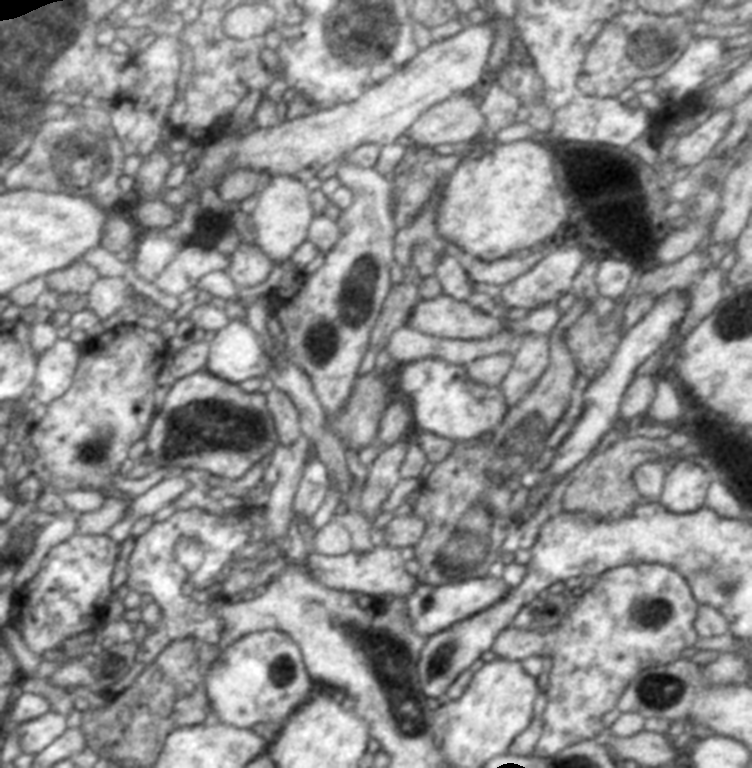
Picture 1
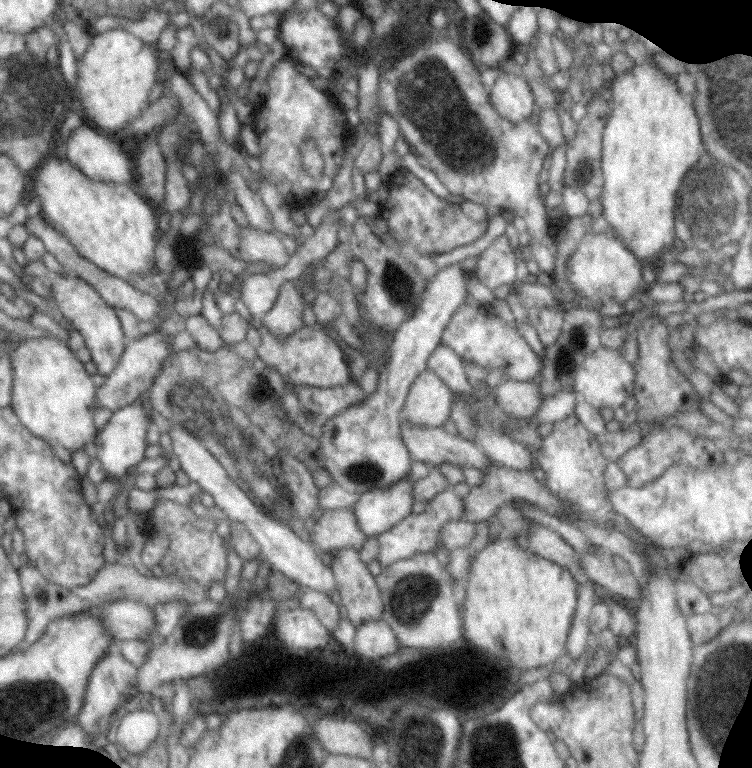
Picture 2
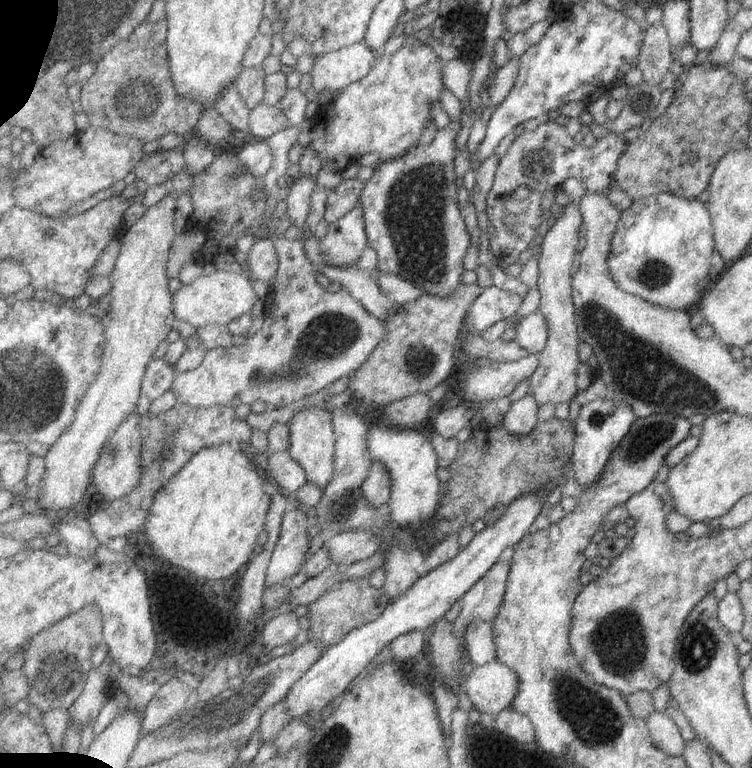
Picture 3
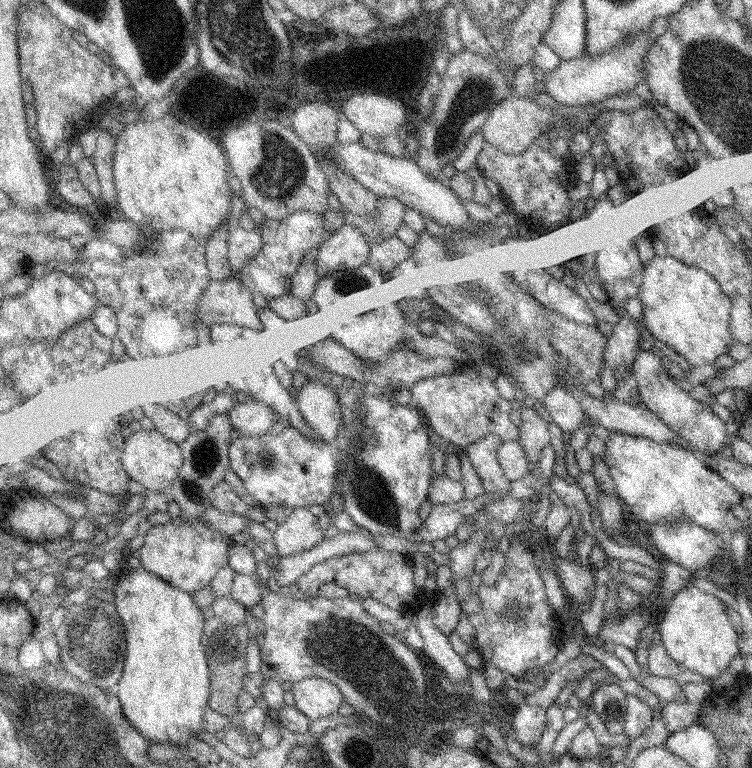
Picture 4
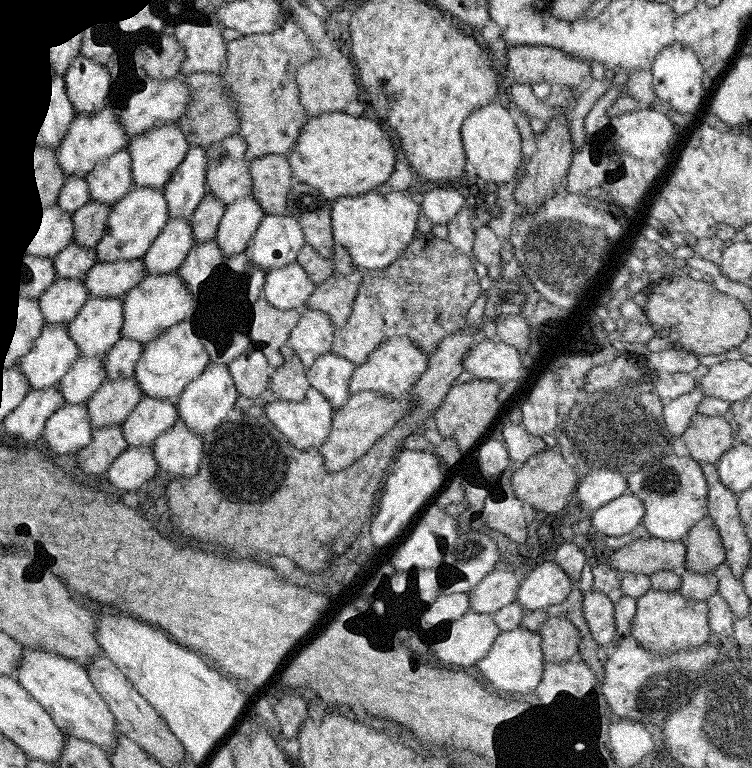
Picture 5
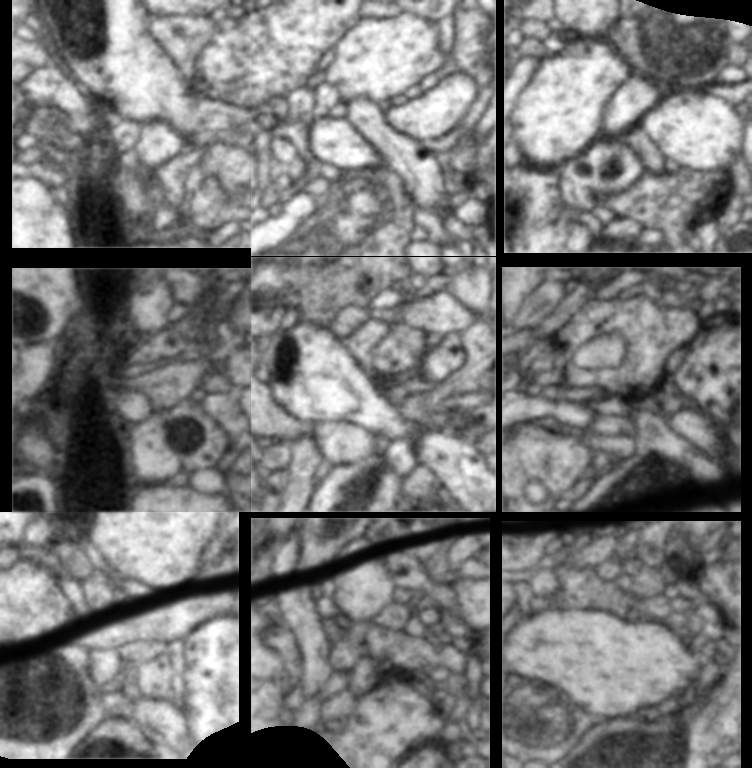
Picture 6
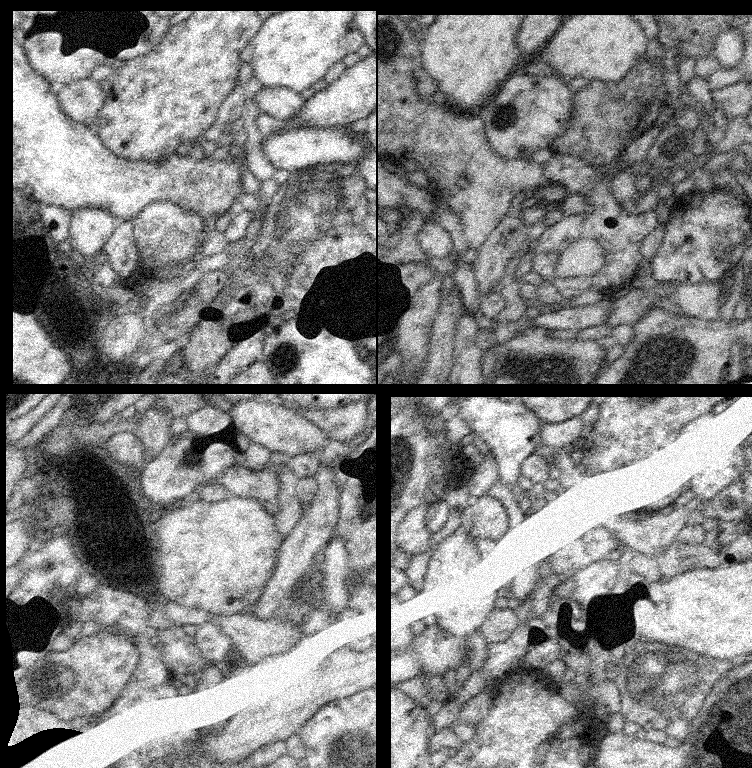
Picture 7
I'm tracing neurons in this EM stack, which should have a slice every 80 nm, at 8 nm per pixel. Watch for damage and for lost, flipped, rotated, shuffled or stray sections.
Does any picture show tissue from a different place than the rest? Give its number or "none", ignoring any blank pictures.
5

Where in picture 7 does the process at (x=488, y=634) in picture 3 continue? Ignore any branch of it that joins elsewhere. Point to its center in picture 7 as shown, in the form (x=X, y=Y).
(x=122, y=250)

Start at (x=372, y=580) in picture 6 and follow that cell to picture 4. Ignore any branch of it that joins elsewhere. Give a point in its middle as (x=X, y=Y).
(x=154, y=461)

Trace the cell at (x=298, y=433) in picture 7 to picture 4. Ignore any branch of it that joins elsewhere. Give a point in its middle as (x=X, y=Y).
(x=349, y=249)

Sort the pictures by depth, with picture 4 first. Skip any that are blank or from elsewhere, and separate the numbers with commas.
4, 2, 6, 7, 1, 3

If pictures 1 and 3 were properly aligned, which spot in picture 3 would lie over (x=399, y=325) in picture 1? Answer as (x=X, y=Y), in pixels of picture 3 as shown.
(x=317, y=411)

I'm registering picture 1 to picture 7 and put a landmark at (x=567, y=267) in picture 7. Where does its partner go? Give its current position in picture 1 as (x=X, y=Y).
(x=200, y=532)

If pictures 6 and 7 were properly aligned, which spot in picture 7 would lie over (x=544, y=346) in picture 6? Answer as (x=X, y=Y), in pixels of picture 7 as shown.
(x=521, y=274)

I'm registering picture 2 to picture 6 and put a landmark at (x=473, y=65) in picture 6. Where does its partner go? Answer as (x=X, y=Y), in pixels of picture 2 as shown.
(x=49, y=293)

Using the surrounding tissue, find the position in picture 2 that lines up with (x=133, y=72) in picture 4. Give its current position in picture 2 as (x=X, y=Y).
(x=536, y=725)

